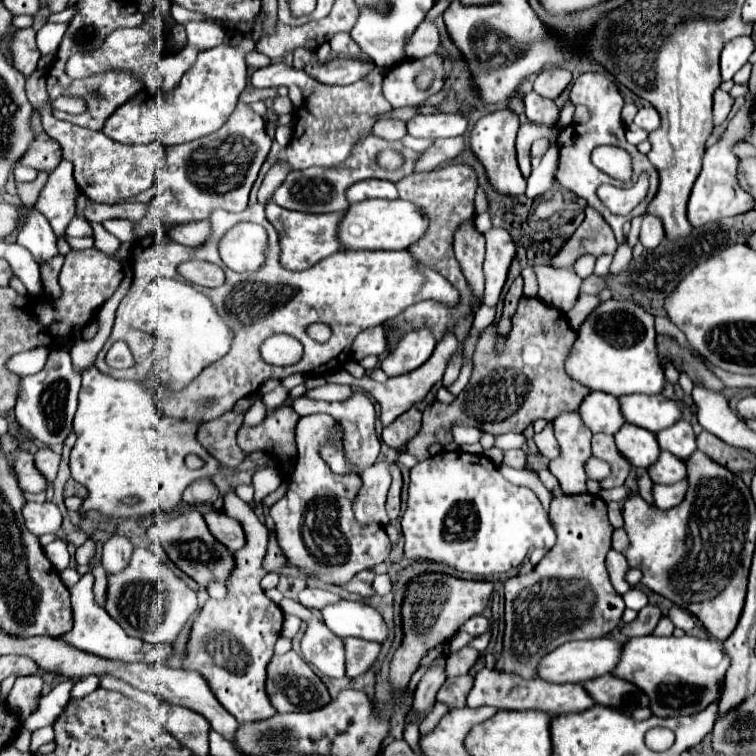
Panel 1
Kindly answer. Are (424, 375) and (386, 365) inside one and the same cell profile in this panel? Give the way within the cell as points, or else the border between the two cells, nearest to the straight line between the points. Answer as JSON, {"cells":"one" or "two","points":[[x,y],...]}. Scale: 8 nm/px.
{"cells":"two","points":[[388,377],[408,374],[425,364],[435,351],[438,341]]}

